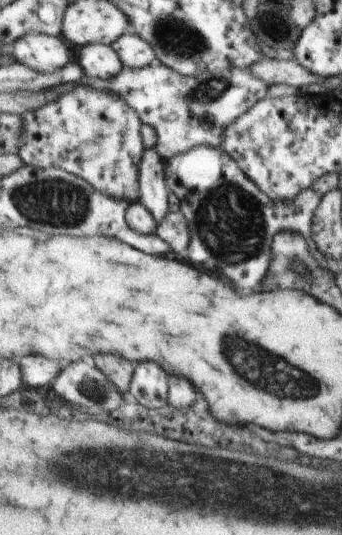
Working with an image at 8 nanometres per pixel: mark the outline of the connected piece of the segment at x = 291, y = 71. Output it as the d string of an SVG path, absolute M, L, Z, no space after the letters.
M262 56L261 60L252 64L248 69L252 69L252 73L269 86L275 83L285 83L300 89L308 84L318 83L320 80L326 79L305 70L295 59L279 60Z

